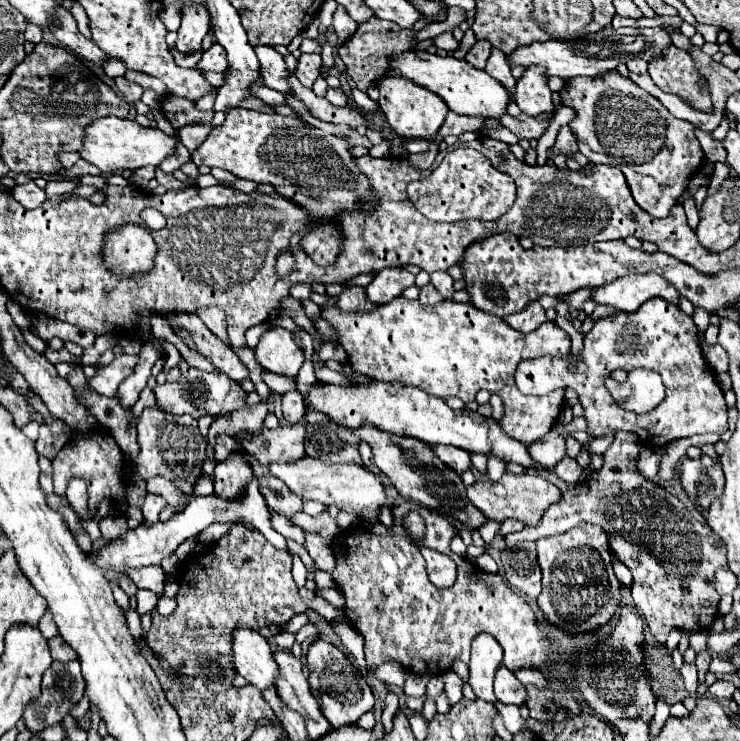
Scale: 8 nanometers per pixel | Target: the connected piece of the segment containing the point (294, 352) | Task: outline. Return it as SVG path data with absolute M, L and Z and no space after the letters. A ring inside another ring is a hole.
M281 327L269 329L261 335L255 347L257 363L275 375L297 377L297 371L303 365L303 351L295 345L293 335Z

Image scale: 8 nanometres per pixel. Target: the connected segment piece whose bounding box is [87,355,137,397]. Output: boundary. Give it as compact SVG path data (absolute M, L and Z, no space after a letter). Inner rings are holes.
M119 355L109 365L99 365L95 377L87 379L89 389L93 389L99 395L113 397L117 393L119 383L125 377L129 377L129 373L133 373L135 363L137 363L135 355Z

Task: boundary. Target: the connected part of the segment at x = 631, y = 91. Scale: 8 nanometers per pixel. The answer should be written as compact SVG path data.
M605 71L597 77L573 77L565 81L559 93L561 105L575 111L569 127L579 151L591 163L619 167L631 187L635 203L657 219L667 217L679 201L681 191L705 161L695 137L695 127L689 121L673 117L659 99L617 71Z

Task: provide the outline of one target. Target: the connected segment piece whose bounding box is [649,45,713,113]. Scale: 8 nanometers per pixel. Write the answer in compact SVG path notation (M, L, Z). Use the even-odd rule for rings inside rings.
M671 45L663 51L663 57L649 63L649 75L661 91L681 97L693 109L711 113L709 87L701 85L703 75L697 71L695 61L687 51Z

